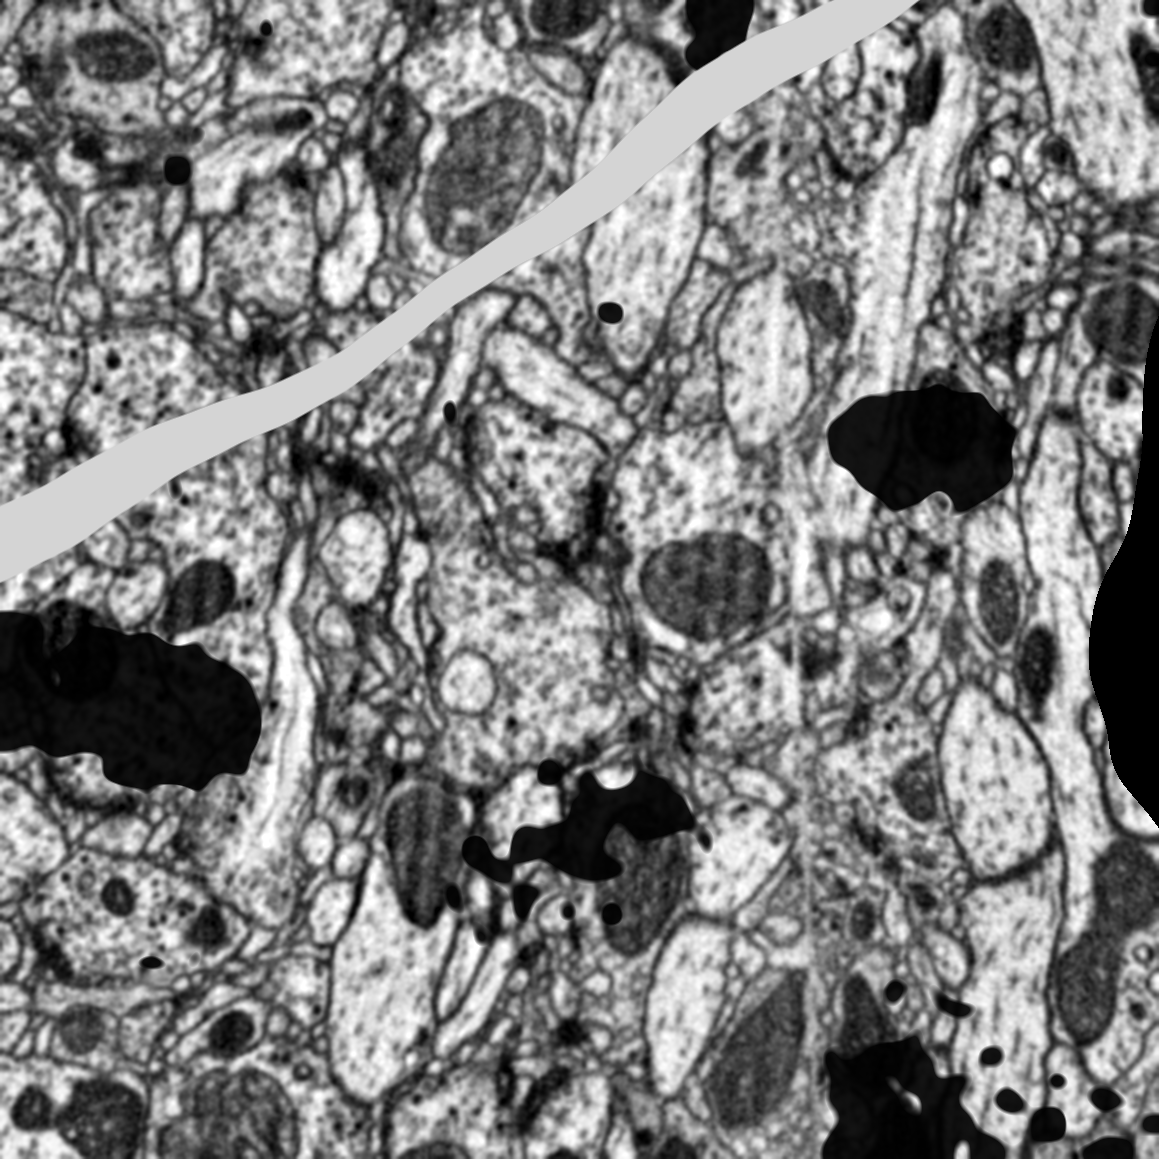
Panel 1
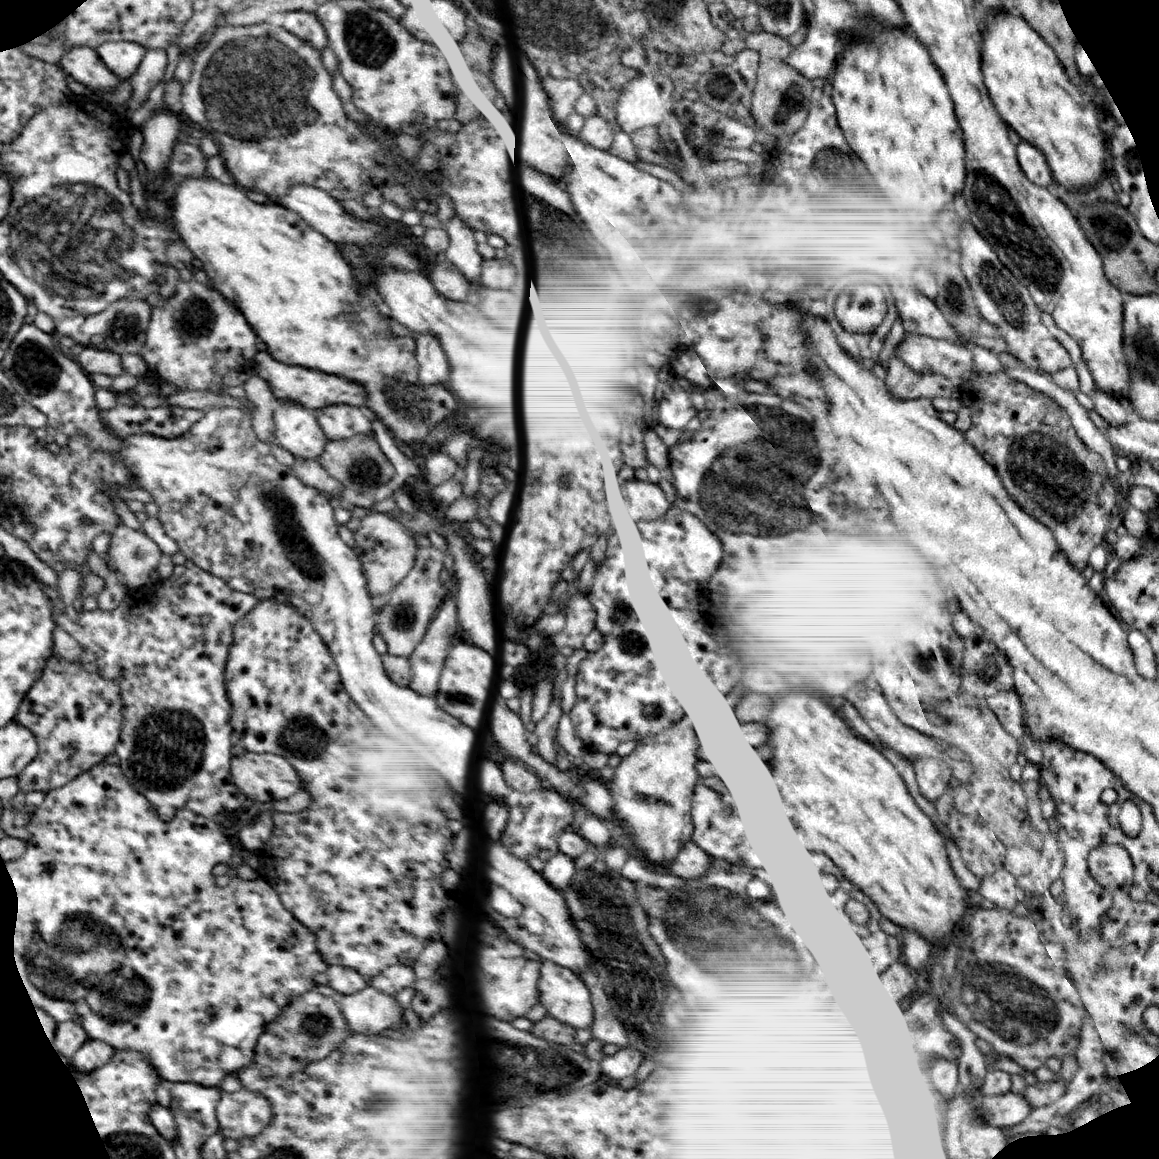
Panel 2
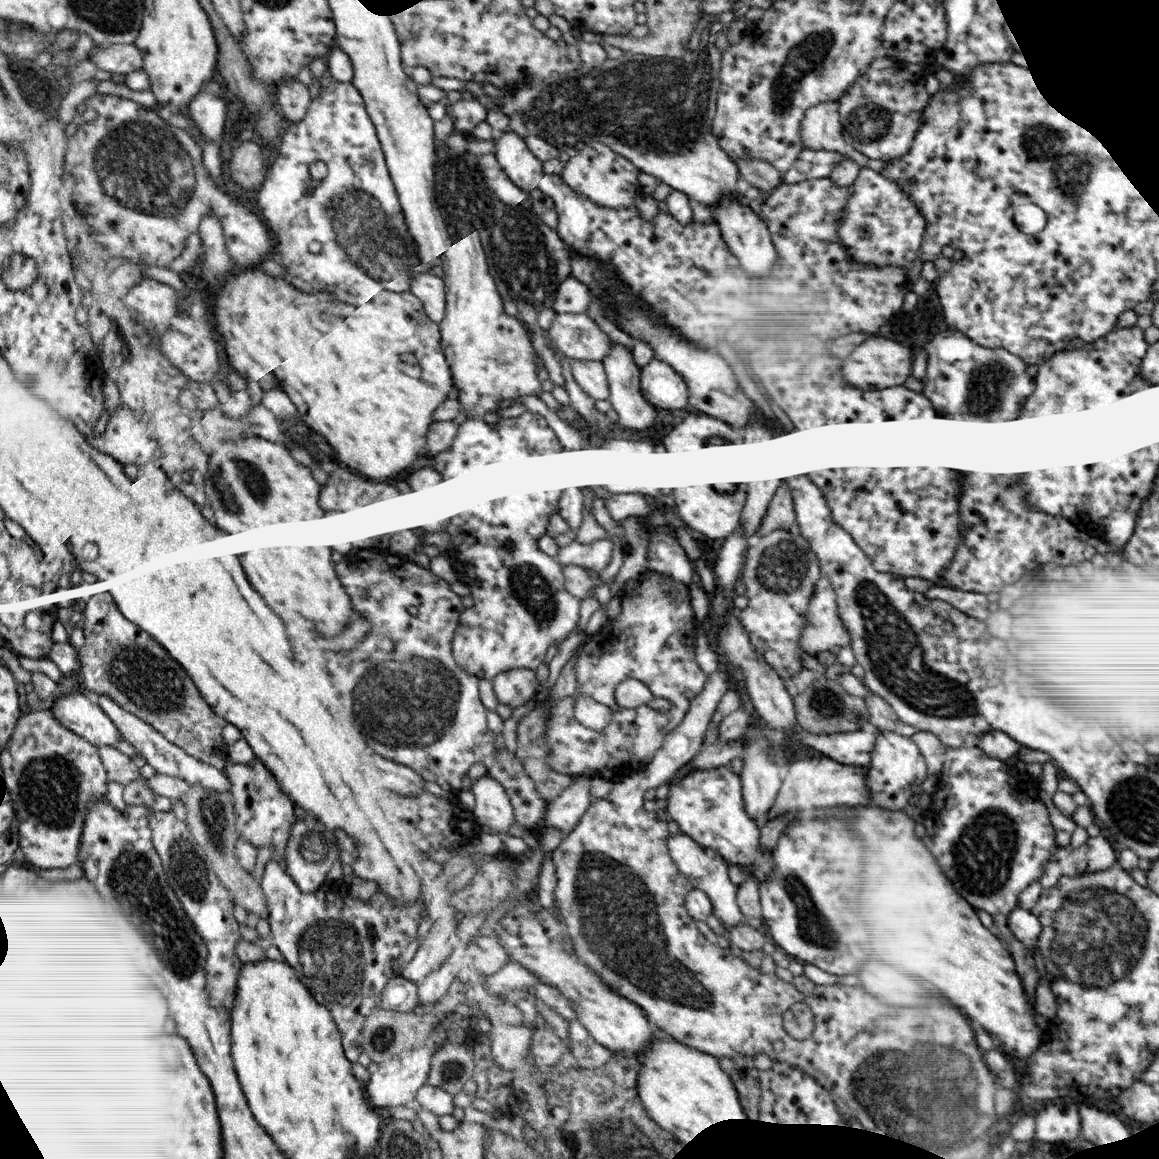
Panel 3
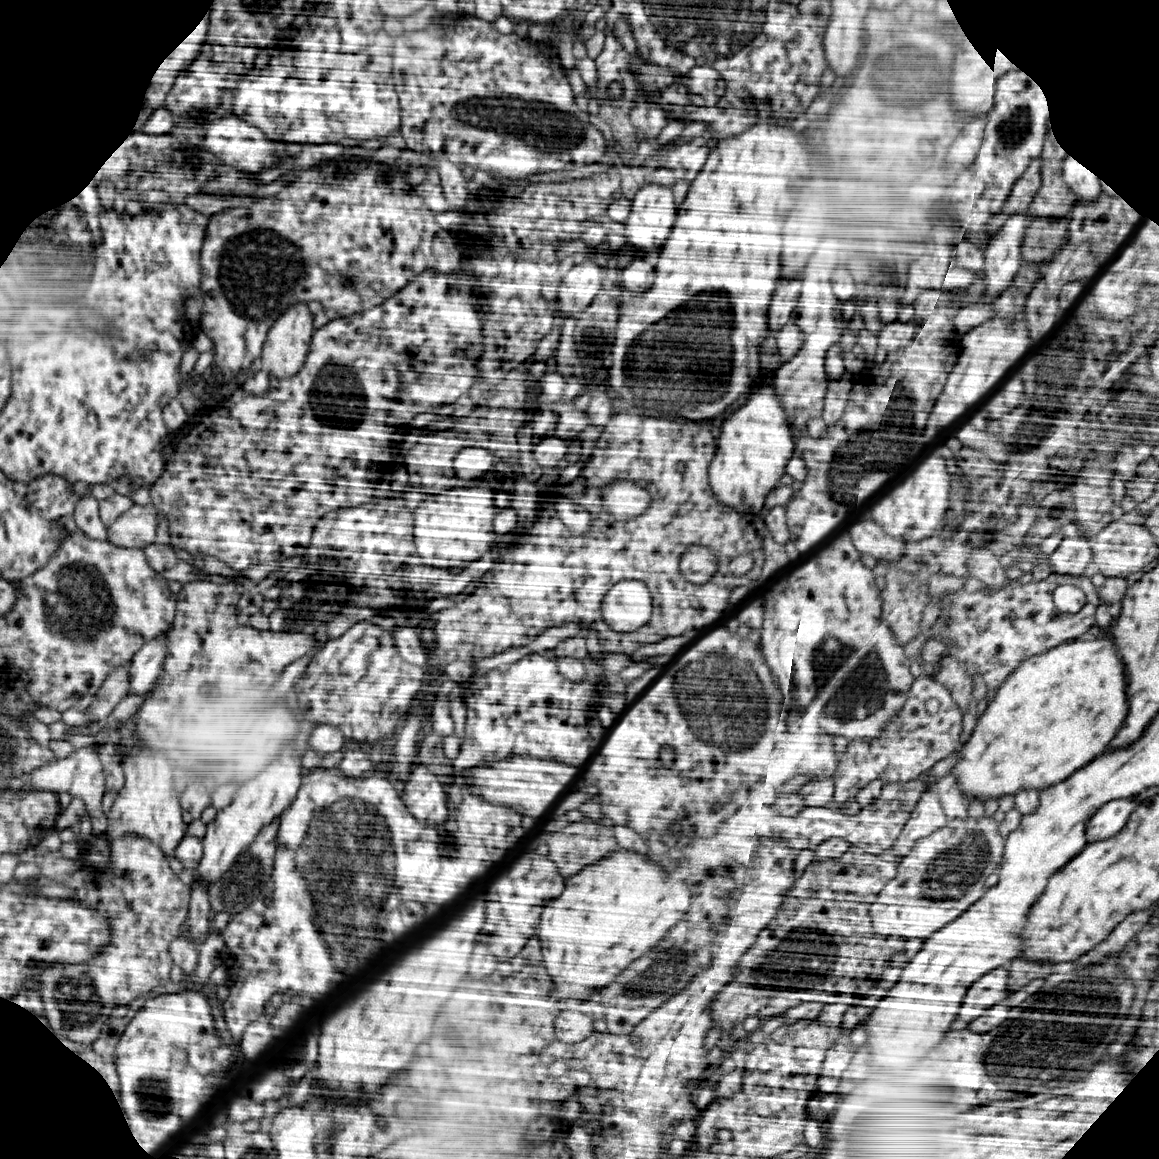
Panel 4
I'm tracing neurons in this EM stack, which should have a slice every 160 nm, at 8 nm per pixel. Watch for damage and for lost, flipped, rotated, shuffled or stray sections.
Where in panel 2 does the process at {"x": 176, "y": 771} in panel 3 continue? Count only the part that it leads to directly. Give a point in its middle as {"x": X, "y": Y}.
{"x": 922, "y": 351}

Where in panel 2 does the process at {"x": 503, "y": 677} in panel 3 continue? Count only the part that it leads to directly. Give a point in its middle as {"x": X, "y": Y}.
{"x": 557, "y": 466}

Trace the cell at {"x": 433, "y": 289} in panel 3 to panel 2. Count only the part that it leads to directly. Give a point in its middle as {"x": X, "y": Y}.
{"x": 690, "y": 863}

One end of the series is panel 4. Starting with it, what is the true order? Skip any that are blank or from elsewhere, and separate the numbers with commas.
4, 1, 2, 3

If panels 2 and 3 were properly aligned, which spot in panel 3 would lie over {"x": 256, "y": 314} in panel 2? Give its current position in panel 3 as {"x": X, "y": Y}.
{"x": 932, "y": 859}

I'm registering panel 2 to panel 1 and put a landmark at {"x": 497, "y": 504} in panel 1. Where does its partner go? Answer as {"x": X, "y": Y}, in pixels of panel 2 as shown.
{"x": 577, "y": 664}

